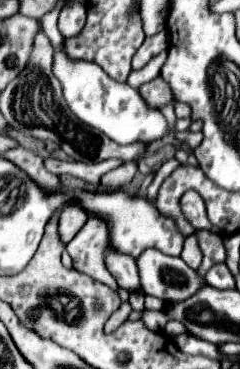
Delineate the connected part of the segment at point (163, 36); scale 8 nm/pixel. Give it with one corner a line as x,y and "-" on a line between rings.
164,29
152,37
146,37
141,47
137,49
135,57
133,57
133,63
131,63
131,65
133,65
133,71
137,71
137,69
141,69
143,65
147,65
147,63
149,63
161,49
165,49
165,47
169,47
169,34
167,29

